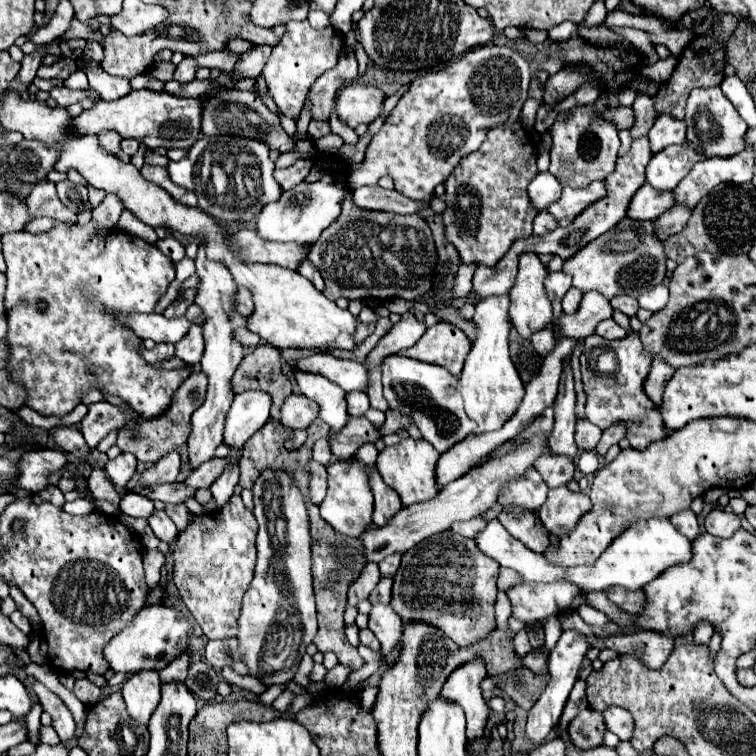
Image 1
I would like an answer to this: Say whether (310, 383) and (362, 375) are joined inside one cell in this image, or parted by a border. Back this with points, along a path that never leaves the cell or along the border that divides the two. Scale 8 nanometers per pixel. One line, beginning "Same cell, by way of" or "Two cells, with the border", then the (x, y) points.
Two cells, with the border (294, 371), (320, 374), (320, 376), (324, 376), (324, 378), (328, 378), (328, 380), (341, 386), (347, 393)

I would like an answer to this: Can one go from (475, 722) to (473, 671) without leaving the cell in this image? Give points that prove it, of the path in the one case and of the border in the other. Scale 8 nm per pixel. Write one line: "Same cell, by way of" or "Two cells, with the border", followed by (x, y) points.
Same cell, by way of (473, 697)

